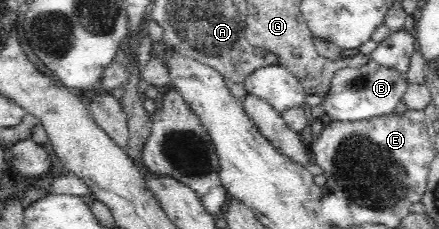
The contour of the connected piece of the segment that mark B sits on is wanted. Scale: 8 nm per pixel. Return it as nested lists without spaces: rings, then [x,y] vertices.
[[[373,59],[360,68],[342,68],[334,74],[329,92],[321,103],[326,116],[334,122],[358,122],[395,112],[408,88],[407,75],[377,64]]]

